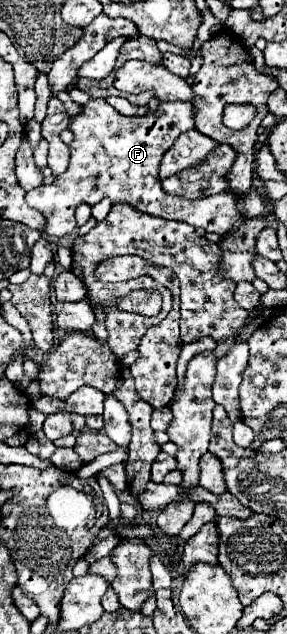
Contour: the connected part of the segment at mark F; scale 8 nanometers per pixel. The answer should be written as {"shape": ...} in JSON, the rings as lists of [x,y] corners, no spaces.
{"shape":[[[89,100],[83,106],[83,114],[79,114],[71,120],[69,130],[73,132],[75,138],[69,144],[71,158],[69,158],[67,170],[61,176],[57,176],[53,184],[49,184],[49,186],[43,184],[43,186],[27,192],[27,196],[25,196],[27,204],[31,208],[37,208],[39,212],[43,212],[43,216],[47,216],[45,234],[53,234],[53,236],[59,236],[59,238],[69,234],[73,230],[75,208],[79,204],[95,206],[105,196],[111,200],[111,204],[129,204],[131,208],[135,208],[139,212],[145,212],[149,216],[187,222],[195,228],[203,228],[205,232],[217,232],[221,236],[229,230],[229,226],[233,226],[237,222],[237,216],[241,216],[243,210],[247,210],[247,218],[263,216],[267,212],[267,200],[257,190],[249,190],[243,198],[235,198],[231,192],[221,192],[221,194],[201,198],[201,200],[187,200],[187,198],[179,198],[179,196],[171,196],[171,194],[163,192],[159,172],[157,172],[159,162],[163,158],[163,152],[179,138],[179,134],[183,134],[187,130],[193,130],[191,102],[159,102],[157,110],[149,112],[145,116],[123,116],[113,106],[109,106],[105,100]]]}

